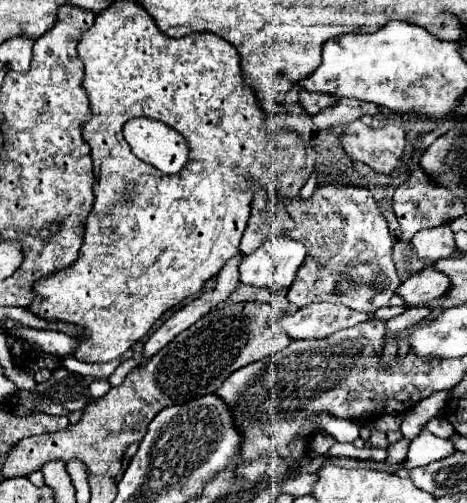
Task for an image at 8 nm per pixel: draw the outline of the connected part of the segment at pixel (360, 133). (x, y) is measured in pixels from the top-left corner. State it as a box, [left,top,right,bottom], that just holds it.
[339,119,405,173]

